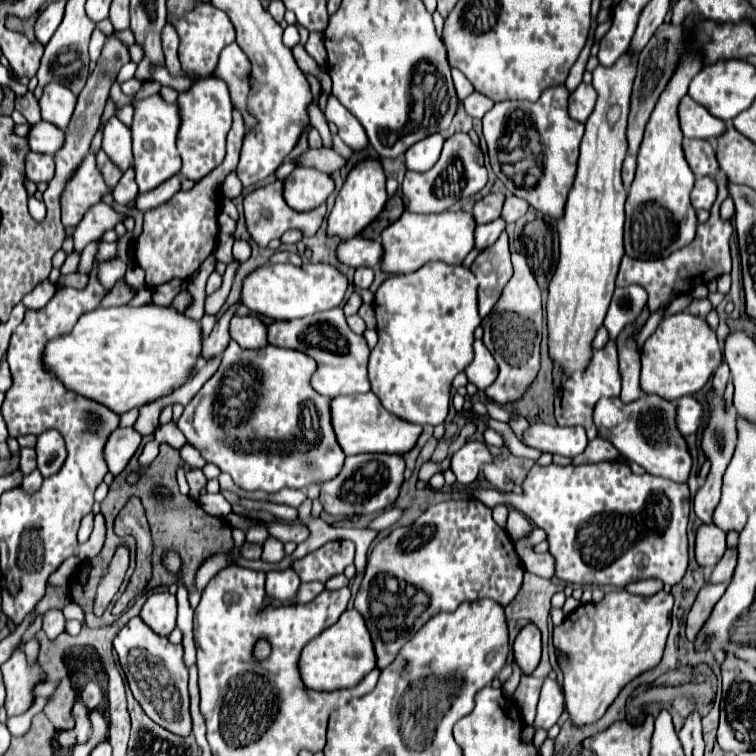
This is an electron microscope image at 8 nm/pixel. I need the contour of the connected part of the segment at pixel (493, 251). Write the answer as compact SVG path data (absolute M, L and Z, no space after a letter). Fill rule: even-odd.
M507 232L499 236L495 244L479 252L475 262L471 264L471 272L477 278L477 300L479 300L479 316L485 318L495 302L499 300L505 284L513 276L511 258L509 258L509 244L507 244Z

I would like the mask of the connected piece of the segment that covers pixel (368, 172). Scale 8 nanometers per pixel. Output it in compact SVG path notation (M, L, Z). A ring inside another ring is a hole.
M365 158L359 160L351 172L347 174L343 188L337 194L335 206L329 214L329 226L327 226L327 234L329 236L337 236L341 240L345 238L353 238L359 236L361 230L373 222L377 218L377 214L383 210L387 202L387 192L385 192L385 172L381 166L379 158Z

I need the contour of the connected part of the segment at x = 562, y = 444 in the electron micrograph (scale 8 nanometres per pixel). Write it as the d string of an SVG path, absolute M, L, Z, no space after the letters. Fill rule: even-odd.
M531 424L523 432L523 444L537 448L541 452L561 454L575 458L587 446L587 436L581 426L563 428L563 426L549 426L549 424Z

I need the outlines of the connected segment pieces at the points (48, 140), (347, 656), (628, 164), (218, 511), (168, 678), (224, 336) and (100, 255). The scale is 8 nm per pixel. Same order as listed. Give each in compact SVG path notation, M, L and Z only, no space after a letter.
M37 122L29 128L27 142L33 152L55 154L59 144L63 144L63 130L55 128L51 122Z
M355 608L347 609L341 618L315 636L303 650L297 662L297 670L305 688L311 690L339 690L351 688L363 680L363 676L375 668L375 652L371 648L371 638L363 618Z
M629 154L629 156L625 158L625 162L623 162L623 184L625 184L625 188L631 186L633 176L635 176L635 156Z
M203 494L199 498L201 508L217 518L227 518L231 514L231 504L221 496L221 494Z
M131 618L115 636L113 646L119 656L119 664L125 672L129 688L143 712L159 726L177 736L191 734L189 692L187 692L187 666L183 662L183 646L171 644L165 636L155 634L143 620Z
M237 306L229 308L229 310L217 320L217 324L215 324L213 332L207 336L207 340L203 340L201 356L203 356L205 360L215 358L215 356L221 356L221 354L223 354L223 348L227 348L227 344L229 344L229 340L231 340L231 338L229 338L229 332L227 332L227 324L229 324L231 316L235 314L235 308L237 308Z
M99 242L97 244L97 254L95 254L95 260L97 262L107 262L107 260L113 260L117 256L117 242Z

